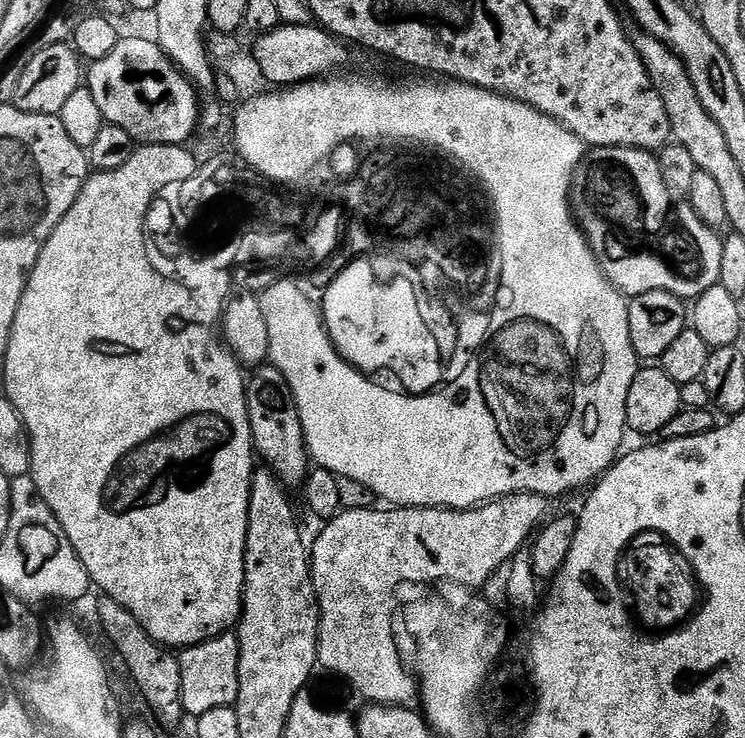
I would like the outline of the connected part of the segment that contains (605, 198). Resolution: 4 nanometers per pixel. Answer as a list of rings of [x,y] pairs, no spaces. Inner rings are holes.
[[[592,148],[585,155],[570,188],[572,191],[570,196],[571,203],[573,205],[581,203],[580,212],[578,208],[578,224],[588,241],[588,247],[591,249],[593,256],[595,256],[601,272],[604,273],[604,277],[625,297],[633,298],[651,291],[668,291],[670,294],[676,295],[680,300],[692,302],[706,290],[710,290],[719,285],[720,271],[722,270],[722,254],[720,253],[722,247],[721,237],[716,237],[715,234],[717,233],[695,215],[688,202],[674,203],[671,194],[664,186],[663,178],[660,176],[659,159],[653,153],[644,152],[640,148]]]

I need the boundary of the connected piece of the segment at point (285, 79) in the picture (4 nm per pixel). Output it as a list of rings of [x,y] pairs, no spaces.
[[[312,22],[281,23],[279,28],[270,30],[265,36],[256,36],[254,42],[252,56],[272,86],[295,86],[328,78],[348,64],[349,45]]]

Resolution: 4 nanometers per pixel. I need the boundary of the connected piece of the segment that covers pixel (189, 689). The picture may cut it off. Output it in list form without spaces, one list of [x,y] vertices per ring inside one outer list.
[[[235,631],[224,632],[193,648],[185,648],[178,656],[181,676],[181,702],[183,711],[195,718],[209,710],[231,708],[238,698],[238,662],[240,661],[240,638]]]

